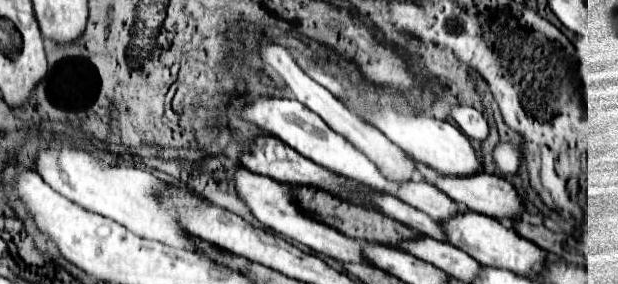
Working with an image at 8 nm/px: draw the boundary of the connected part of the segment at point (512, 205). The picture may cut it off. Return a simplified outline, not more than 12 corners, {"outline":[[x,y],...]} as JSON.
{"outline":[[414,160],[418,174],[456,204],[502,220],[522,202],[500,176],[442,176]]}

